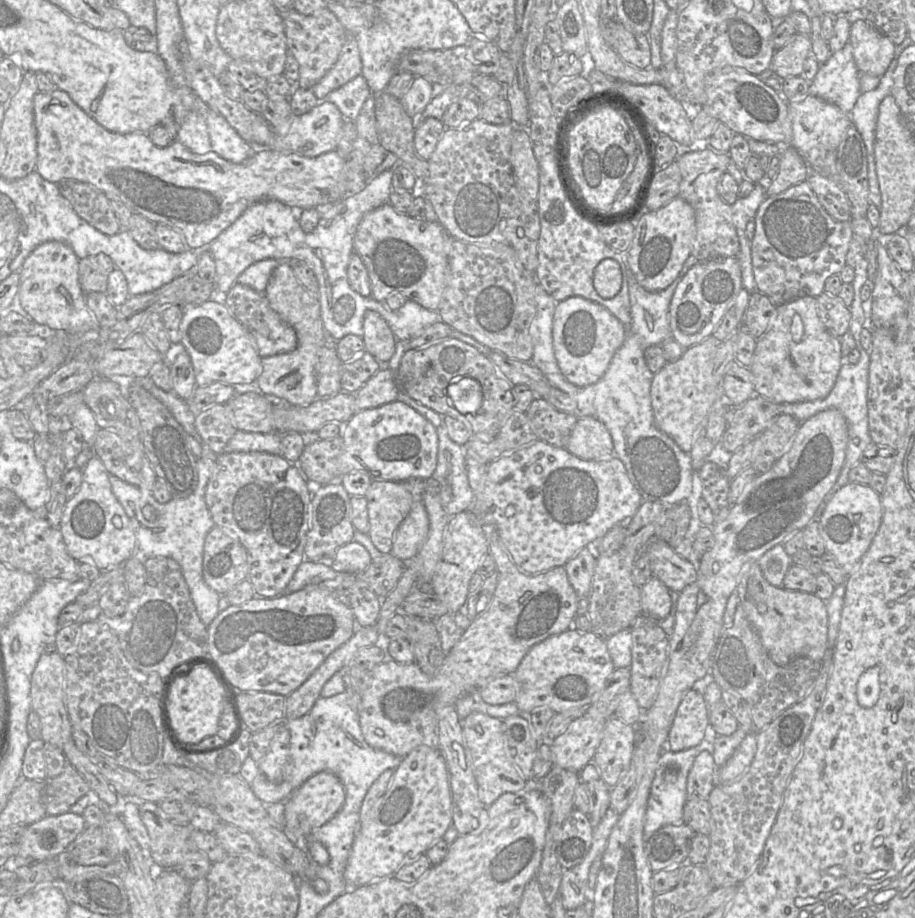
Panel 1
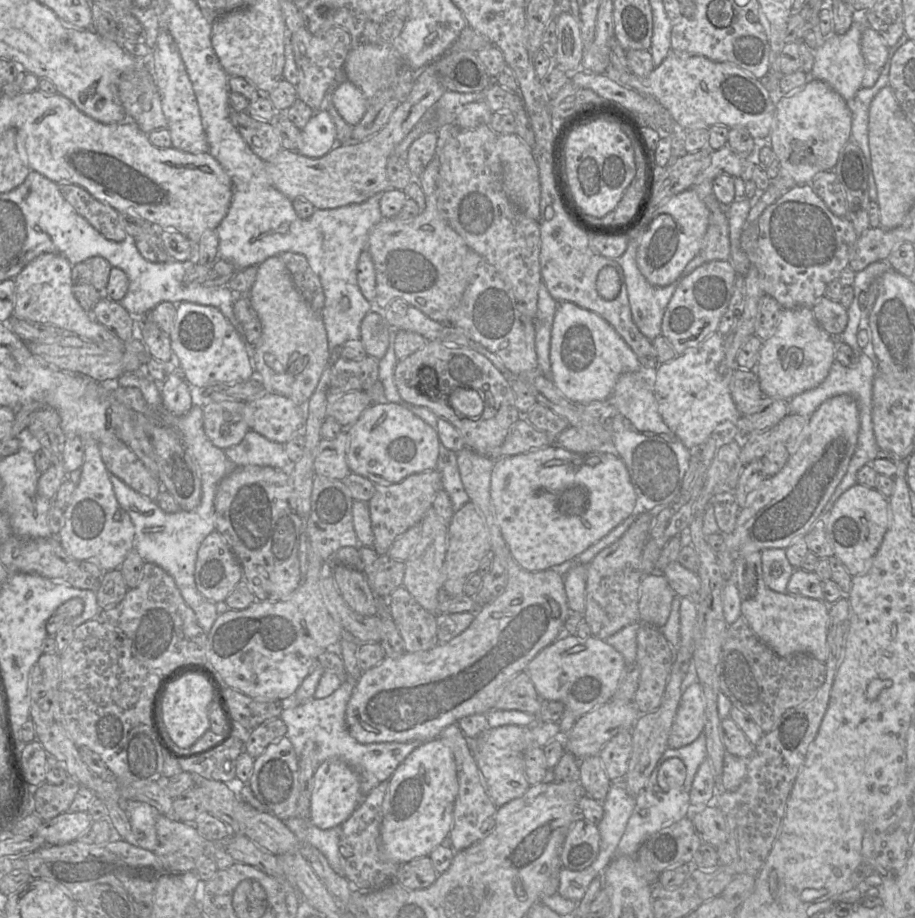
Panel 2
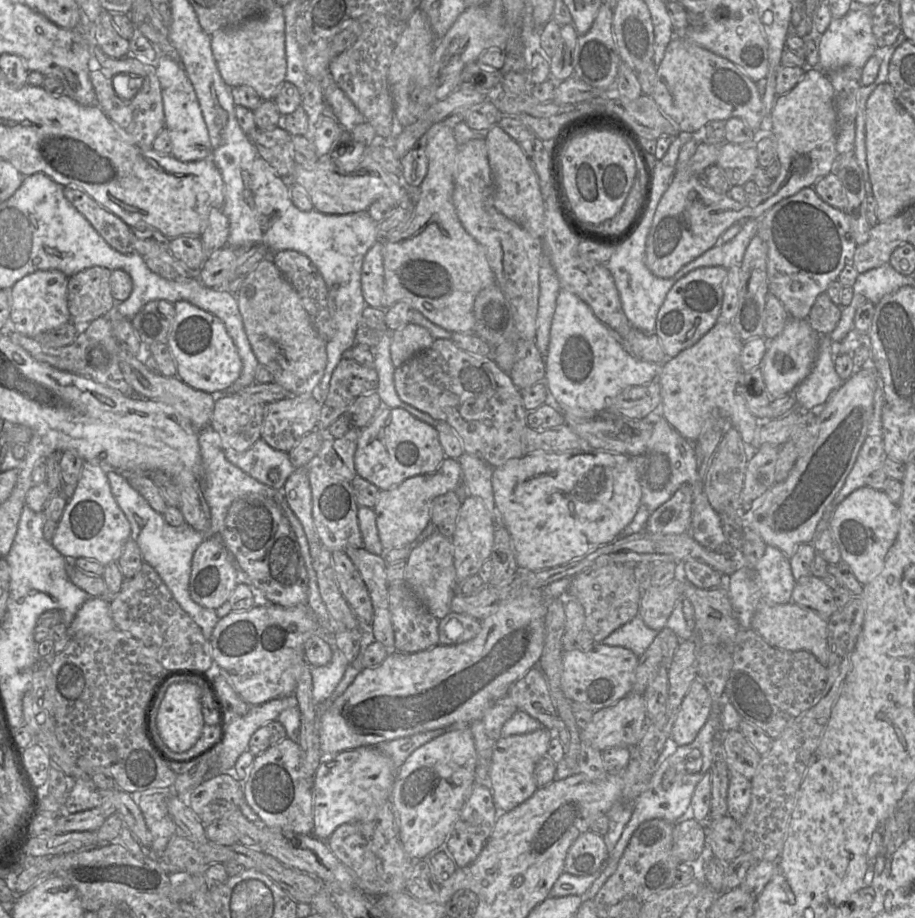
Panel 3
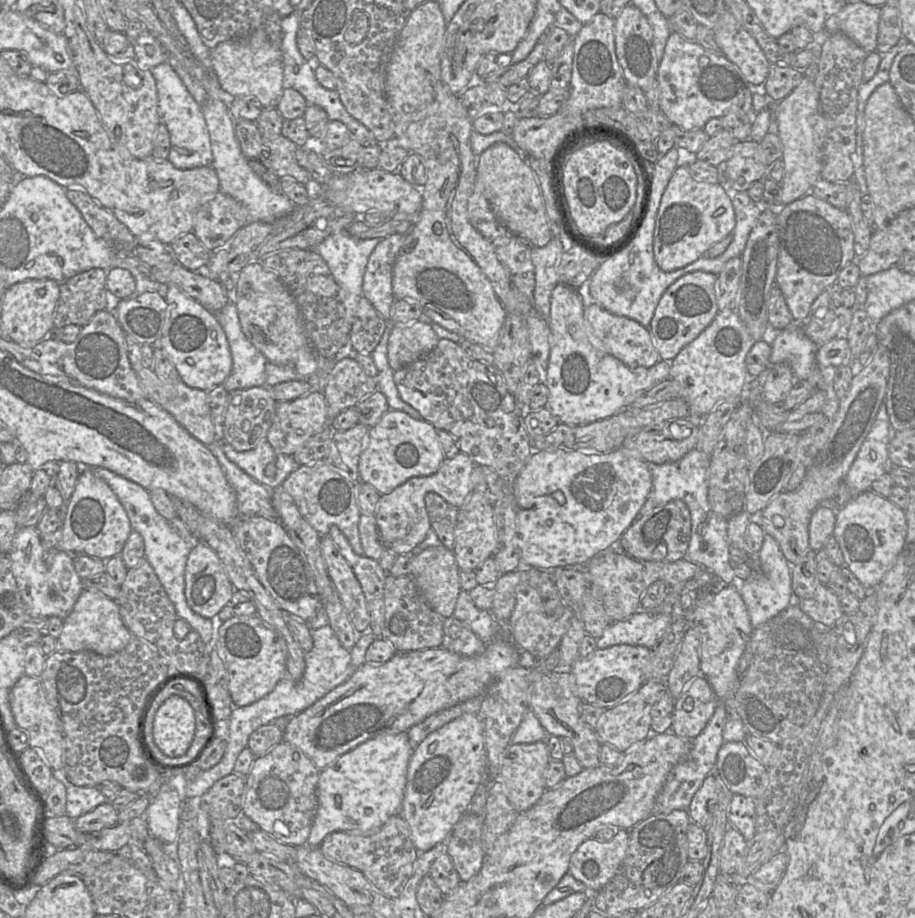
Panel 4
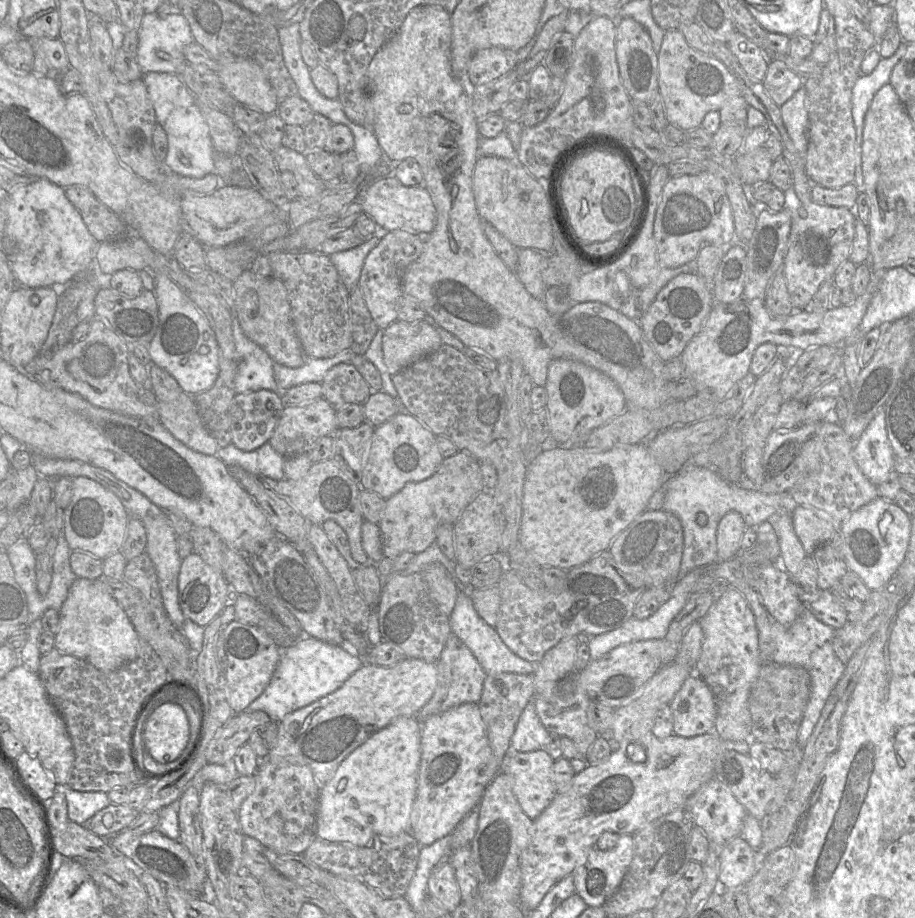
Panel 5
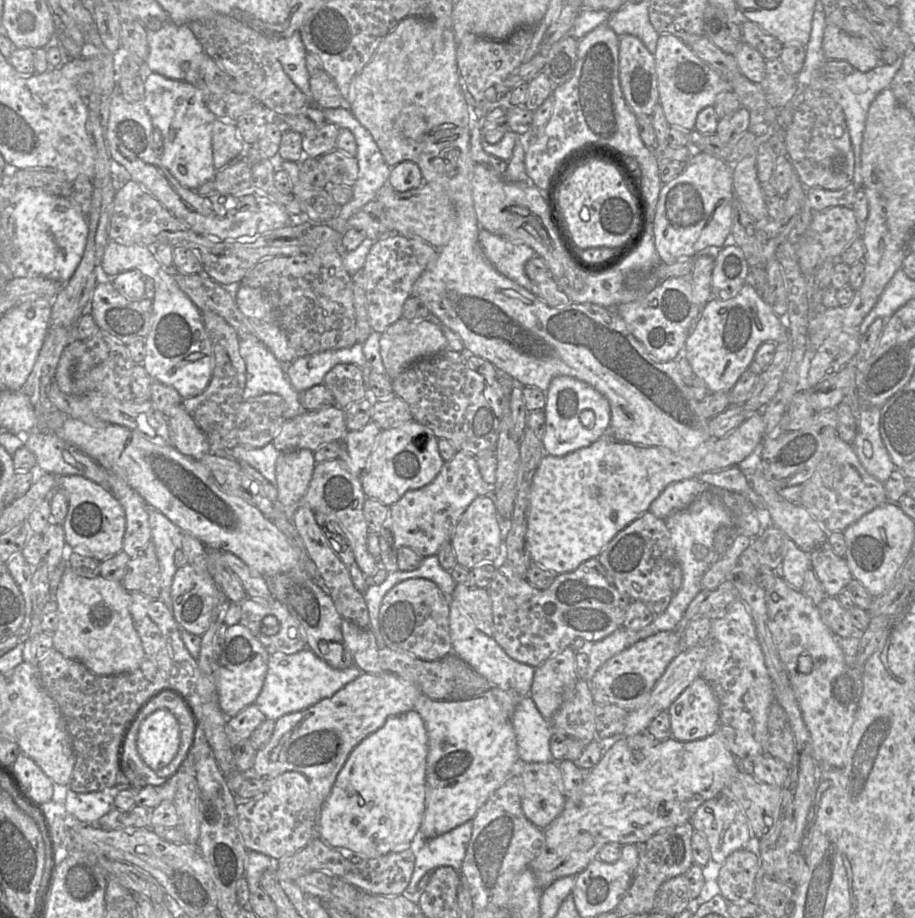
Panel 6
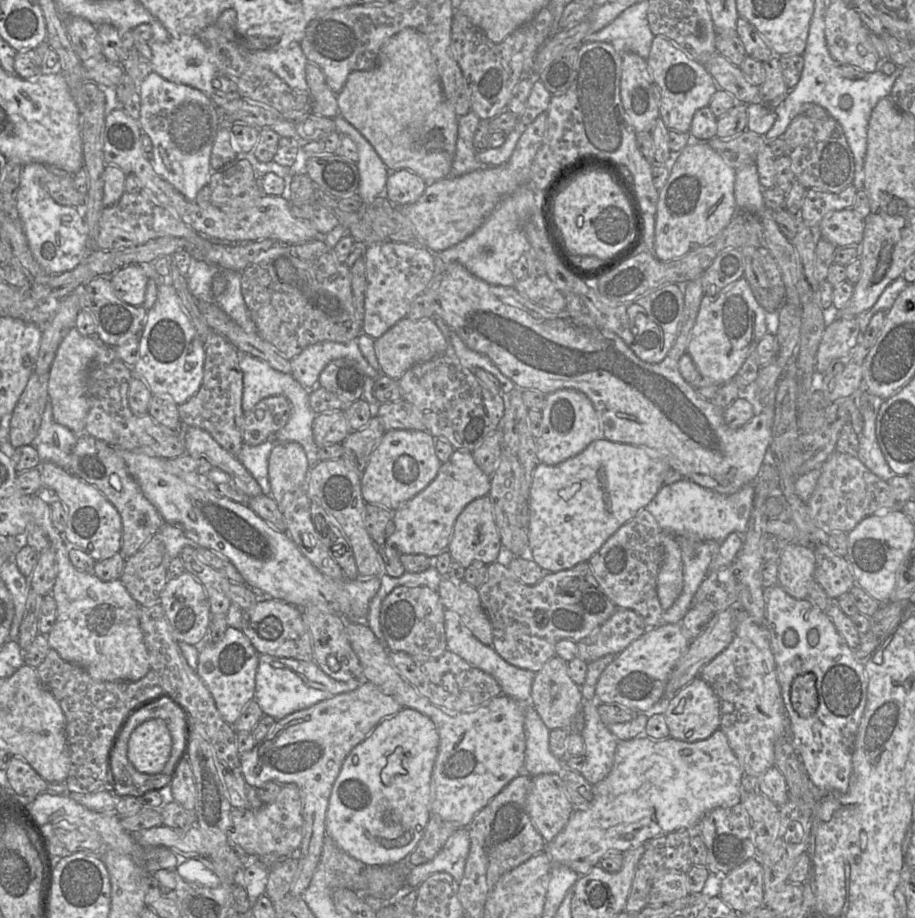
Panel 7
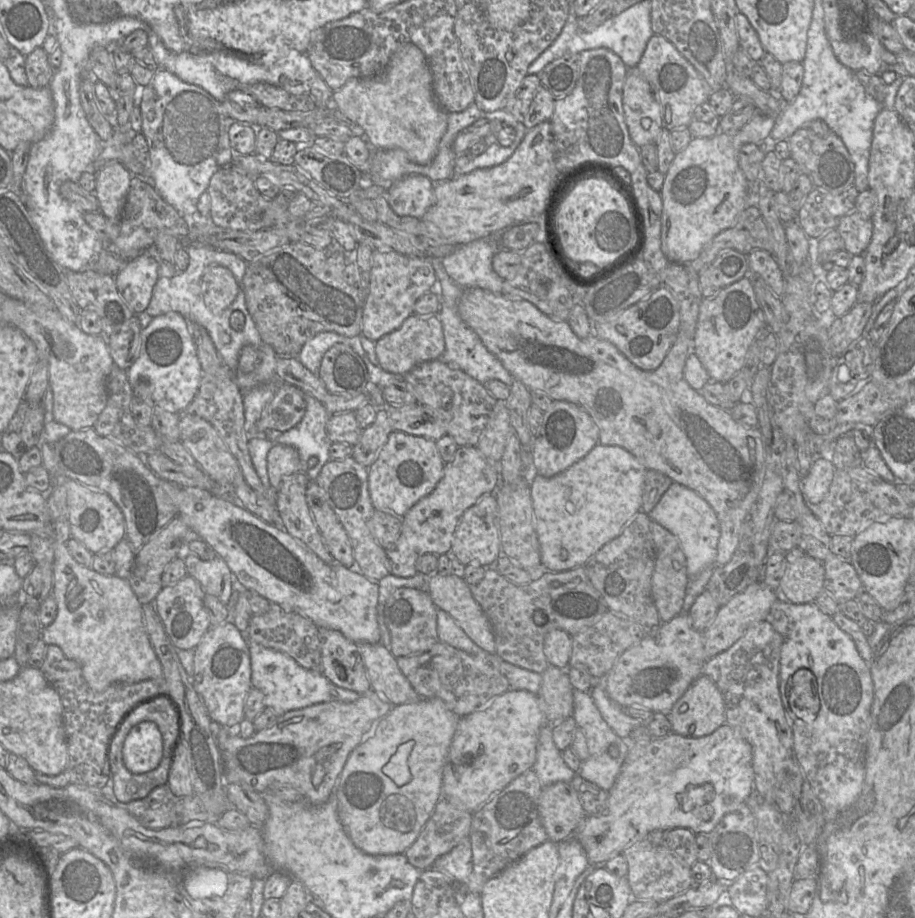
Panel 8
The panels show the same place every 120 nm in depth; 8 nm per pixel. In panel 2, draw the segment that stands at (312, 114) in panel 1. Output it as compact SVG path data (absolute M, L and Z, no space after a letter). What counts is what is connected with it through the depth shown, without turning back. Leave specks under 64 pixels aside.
M322 108L315 112L301 130L298 152L309 158L320 158L337 144L336 127L329 112Z

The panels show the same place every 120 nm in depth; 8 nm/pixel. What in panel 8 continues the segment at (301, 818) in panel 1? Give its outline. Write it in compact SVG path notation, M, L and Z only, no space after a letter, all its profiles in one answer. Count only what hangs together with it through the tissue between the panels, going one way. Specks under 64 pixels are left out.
M437 698L395 705L382 717L374 735L350 753L335 794L339 819L358 849L369 855L404 854L416 841L443 796L443 769L460 718Z

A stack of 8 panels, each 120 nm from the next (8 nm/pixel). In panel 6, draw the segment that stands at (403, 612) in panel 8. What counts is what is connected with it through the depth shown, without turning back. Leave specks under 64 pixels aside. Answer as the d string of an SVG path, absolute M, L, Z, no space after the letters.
M411 578L393 586L383 597L379 612L379 629L386 646L425 661L440 660L452 653L450 597L425 578Z

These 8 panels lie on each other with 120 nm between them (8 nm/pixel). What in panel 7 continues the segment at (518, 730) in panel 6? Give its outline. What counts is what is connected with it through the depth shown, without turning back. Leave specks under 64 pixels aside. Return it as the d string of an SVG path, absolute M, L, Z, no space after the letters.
M530 703L524 704L526 751L524 770L532 777L540 774L563 774L566 760L558 759L550 749L550 729Z

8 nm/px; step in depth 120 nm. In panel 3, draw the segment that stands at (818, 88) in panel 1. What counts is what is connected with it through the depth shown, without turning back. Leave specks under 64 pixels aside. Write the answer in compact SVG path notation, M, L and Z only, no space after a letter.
M850 9L843 17L832 18L827 30L822 34L818 47L818 68L825 73L845 66L863 68L877 51L877 41L872 30L871 9Z

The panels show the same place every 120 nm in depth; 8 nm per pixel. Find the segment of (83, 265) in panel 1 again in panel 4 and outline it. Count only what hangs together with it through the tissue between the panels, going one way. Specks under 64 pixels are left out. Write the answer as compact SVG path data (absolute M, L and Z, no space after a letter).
M93 268L60 284L60 297L54 316L54 329L70 324L81 327L101 310L114 313L114 301L106 287L107 271Z

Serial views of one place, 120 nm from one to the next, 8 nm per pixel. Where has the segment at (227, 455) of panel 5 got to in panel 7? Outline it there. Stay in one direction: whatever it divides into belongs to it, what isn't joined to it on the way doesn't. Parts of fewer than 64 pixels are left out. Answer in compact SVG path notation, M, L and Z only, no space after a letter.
M274 435L272 438L268 438L256 446L244 443L237 455L237 458L261 487L262 493L270 496L271 487L269 483L268 466L269 456L275 443Z

